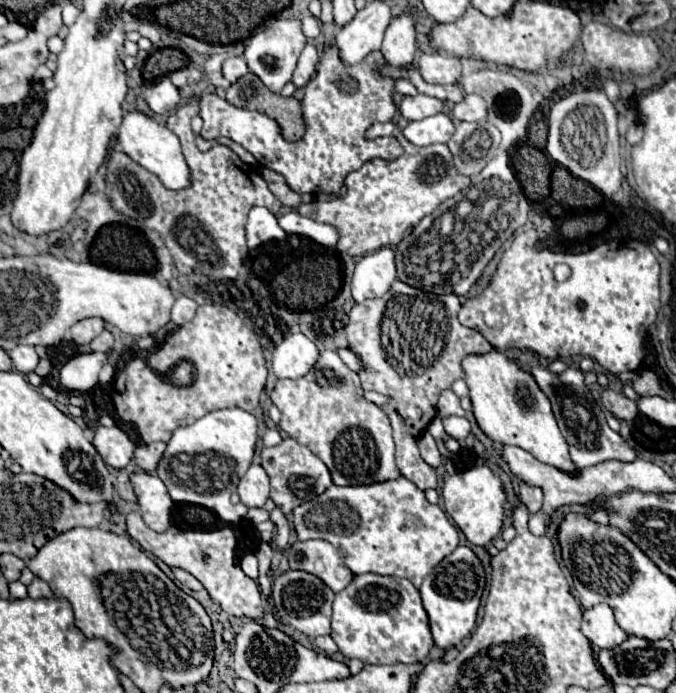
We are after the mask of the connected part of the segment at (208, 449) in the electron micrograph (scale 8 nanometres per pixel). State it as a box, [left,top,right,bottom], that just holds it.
[157,407,257,523]

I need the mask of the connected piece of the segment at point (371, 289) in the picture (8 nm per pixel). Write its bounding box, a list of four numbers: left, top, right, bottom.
[353,247,395,303]

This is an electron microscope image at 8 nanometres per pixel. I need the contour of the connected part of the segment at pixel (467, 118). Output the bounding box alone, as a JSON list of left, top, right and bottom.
[429,79,487,129]

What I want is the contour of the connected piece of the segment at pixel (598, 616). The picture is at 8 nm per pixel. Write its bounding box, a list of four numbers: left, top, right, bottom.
[581,603,629,649]

